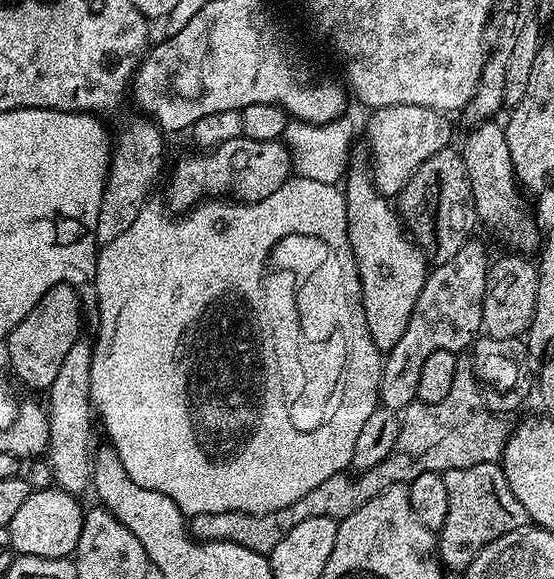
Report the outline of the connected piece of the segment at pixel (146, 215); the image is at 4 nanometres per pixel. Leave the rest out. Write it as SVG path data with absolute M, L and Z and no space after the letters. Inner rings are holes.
M289 177L284 184L270 197L266 197L257 203L242 203L239 201L225 201L220 197L212 197L203 203L197 203L191 211L183 217L173 217L163 206L155 201L149 202L138 213L138 221L122 233L122 237L103 244L96 256L96 278L94 286L100 297L100 323L94 329L94 342L92 343L92 364L90 365L90 397L95 414L104 418L104 431L108 434L107 442L118 453L126 473L138 485L146 489L154 489L158 493L166 493L180 506L185 516L191 517L198 513L226 513L227 511L245 511L261 515L270 513L274 509L282 509L305 493L310 493L314 485L322 485L326 477L347 472L352 465L354 457L354 444L358 433L362 430L362 424L368 420L370 413L380 406L380 382L384 372L382 352L374 345L370 337L367 325L362 325L356 334L354 345L354 357L348 367L348 379L350 386L348 392L343 394L343 400L329 414L326 426L313 434L298 433L288 416L290 403L284 399L280 387L276 387L276 379L268 375L268 343L264 343L264 335L260 335L260 327L256 323L248 323L248 307L244 303L252 303L252 295L256 295L256 287L266 279L264 266L270 263L272 250L279 243L291 240L293 237L311 237L313 240L336 247L344 259L348 259L350 241L348 240L348 222L346 221L346 205L344 192L337 184L312 181L301 177ZM176 297L208 297L208 313L204 316L191 310L184 310L182 305L175 305L174 301L166 301Z

